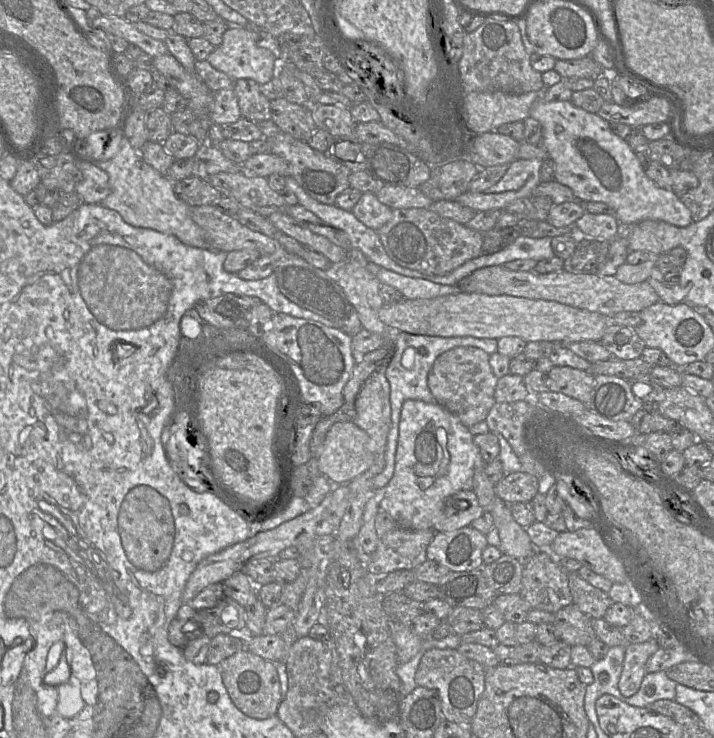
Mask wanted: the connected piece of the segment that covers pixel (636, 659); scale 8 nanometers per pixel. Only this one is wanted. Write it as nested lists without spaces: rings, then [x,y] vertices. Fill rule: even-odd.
[[[655,640],[629,643],[625,646],[625,657],[618,687],[622,695],[631,697],[640,688],[646,672],[646,662],[660,648]]]

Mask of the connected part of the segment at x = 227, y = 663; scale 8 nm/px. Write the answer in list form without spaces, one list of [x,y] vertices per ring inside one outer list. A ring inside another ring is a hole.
[[[243,649],[218,665],[223,683],[235,706],[254,719],[268,719],[277,714],[282,701],[276,664]]]

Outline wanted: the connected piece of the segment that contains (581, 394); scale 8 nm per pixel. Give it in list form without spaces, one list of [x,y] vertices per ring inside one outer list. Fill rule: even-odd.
[[[554,366],[549,372],[547,386],[549,391],[562,393],[586,404],[594,390],[594,375],[572,367]]]

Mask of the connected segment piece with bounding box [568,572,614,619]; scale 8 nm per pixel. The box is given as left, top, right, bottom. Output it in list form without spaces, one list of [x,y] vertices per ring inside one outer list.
[[[569,572],[568,583],[573,604],[594,619],[603,618],[607,609],[614,603],[608,593],[583,580],[577,572]]]

